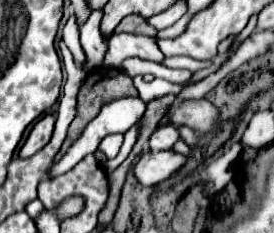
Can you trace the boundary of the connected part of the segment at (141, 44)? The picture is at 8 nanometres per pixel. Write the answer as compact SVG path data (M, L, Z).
M129 33L113 35L113 39L109 39L109 43L107 43L107 53L105 53L103 65L119 67L129 57L163 63L163 55L151 37L139 37L139 35L129 35Z

